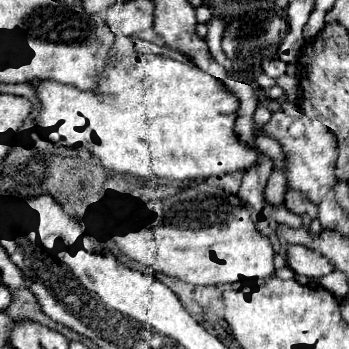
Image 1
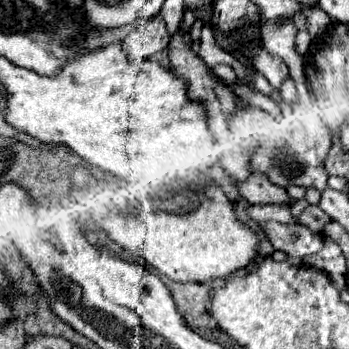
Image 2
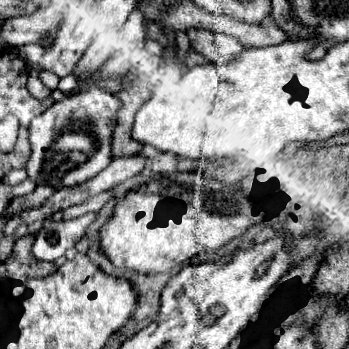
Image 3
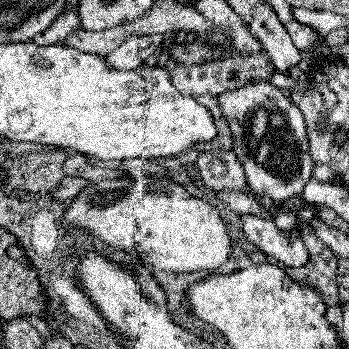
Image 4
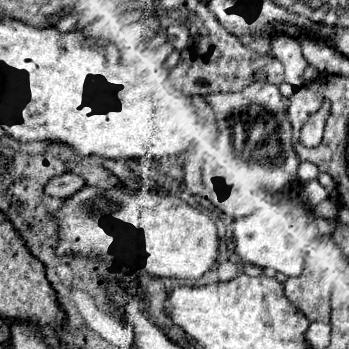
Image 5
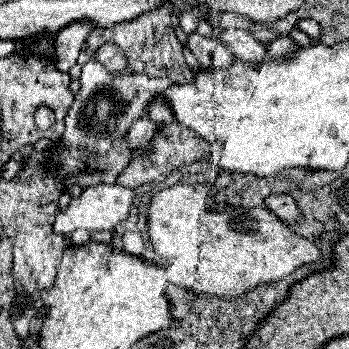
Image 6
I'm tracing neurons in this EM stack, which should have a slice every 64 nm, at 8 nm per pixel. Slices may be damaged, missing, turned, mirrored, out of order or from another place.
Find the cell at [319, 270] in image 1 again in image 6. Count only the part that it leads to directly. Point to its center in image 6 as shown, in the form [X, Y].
[102, 205]

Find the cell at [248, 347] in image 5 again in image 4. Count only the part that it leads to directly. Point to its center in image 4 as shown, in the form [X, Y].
[270, 319]

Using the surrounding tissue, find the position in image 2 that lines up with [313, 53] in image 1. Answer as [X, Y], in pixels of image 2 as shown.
[322, 50]

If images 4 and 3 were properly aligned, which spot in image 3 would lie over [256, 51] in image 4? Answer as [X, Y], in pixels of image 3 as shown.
[84, 55]

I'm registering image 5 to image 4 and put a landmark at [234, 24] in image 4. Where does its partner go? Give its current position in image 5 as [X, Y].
[243, 37]

